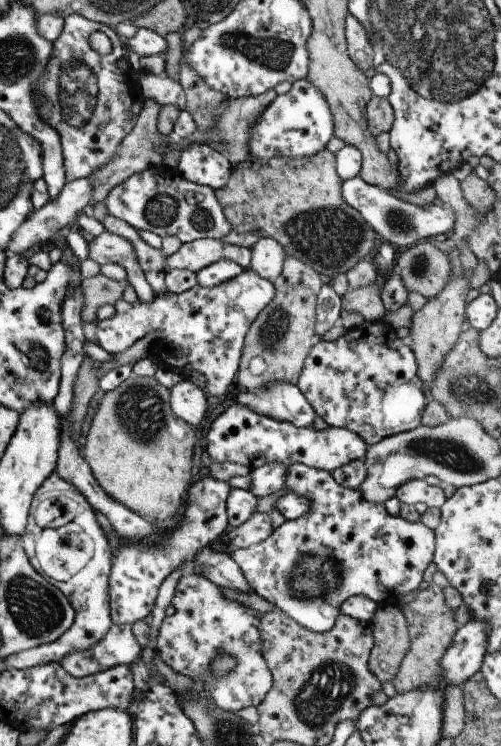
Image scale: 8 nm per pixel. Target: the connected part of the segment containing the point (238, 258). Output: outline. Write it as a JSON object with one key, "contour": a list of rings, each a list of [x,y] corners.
{"contour":[[[196,239],[183,243],[178,252],[168,256],[167,268],[188,269],[197,273],[220,259],[233,260],[243,269],[248,269],[251,263],[251,249],[229,245],[221,239]]]}

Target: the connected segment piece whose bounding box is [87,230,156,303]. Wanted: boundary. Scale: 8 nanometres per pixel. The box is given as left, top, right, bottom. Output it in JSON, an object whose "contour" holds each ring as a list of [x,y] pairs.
{"contour":[[[108,231],[97,237],[87,237],[90,254],[89,258],[100,265],[116,263],[127,272],[127,281],[134,287],[140,301],[149,303],[155,298],[153,288],[148,284],[144,271],[140,266],[133,244],[126,236]]]}

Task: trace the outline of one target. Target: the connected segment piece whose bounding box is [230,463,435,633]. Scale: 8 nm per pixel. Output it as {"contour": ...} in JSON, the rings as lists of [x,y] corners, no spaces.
{"contour":[[[294,463],[287,467],[285,486],[288,493],[303,495],[309,500],[309,509],[306,514],[303,514],[297,519],[284,521],[277,529],[272,531],[272,534],[266,540],[259,542],[257,545],[249,546],[245,549],[236,549],[230,556],[232,560],[242,569],[243,575],[246,577],[247,583],[251,589],[260,598],[271,602],[275,608],[286,613],[288,617],[293,618],[299,625],[305,629],[323,633],[330,630],[337,620],[337,616],[341,614],[340,605],[348,597],[362,595],[370,598],[378,605],[399,605],[400,600],[404,595],[416,590],[422,582],[422,574],[428,568],[428,564],[433,562],[433,554],[435,553],[435,532],[428,528],[422,522],[410,522],[400,517],[398,513],[390,514],[385,507],[385,503],[375,503],[367,501],[362,494],[360,488],[349,489],[340,486],[334,480],[331,472],[321,471],[311,468],[302,463]]]}

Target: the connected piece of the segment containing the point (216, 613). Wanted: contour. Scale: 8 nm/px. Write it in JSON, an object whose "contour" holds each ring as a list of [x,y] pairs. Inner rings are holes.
{"contour":[[[187,572],[176,586],[176,592],[171,602],[175,608],[174,614],[167,614],[158,634],[156,656],[164,661],[174,672],[190,677],[192,681],[202,681],[207,688],[214,704],[222,710],[238,712],[247,706],[258,706],[268,694],[273,683],[273,676],[268,668],[261,649],[260,618],[256,611],[243,605],[240,601],[229,599],[223,590],[204,575]],[[228,653],[237,660],[236,668],[222,677],[216,677],[211,670],[211,662],[220,655]]]}

